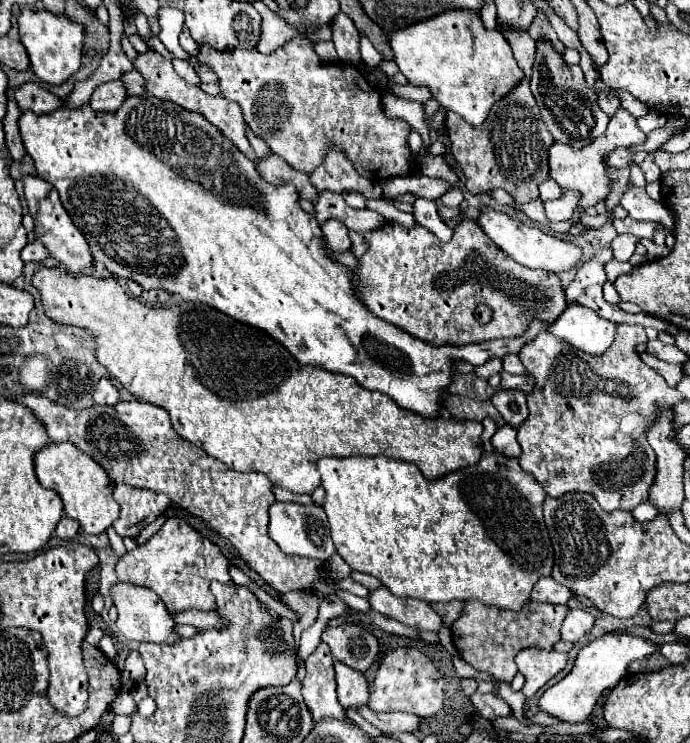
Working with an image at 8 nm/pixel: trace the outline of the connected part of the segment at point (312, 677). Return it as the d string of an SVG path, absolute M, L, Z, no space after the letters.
M322 642L318 648L306 658L306 678L302 682L304 702L310 708L314 722L324 716L330 718L346 718L344 708L336 698L336 682L334 682L334 658L328 646Z

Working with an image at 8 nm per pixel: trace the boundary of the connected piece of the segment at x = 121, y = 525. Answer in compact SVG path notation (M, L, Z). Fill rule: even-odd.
M128 484L114 486L114 498L120 504L120 516L114 520L114 528L120 536L136 538L140 530L154 522L168 506L170 498Z

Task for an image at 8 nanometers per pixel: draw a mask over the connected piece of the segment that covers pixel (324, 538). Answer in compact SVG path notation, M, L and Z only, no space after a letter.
M274 502L268 508L268 514L270 514L268 534L282 548L282 552L316 558L322 562L326 562L334 554L334 544L330 538L328 520L326 520L322 506L314 506L314 504L304 506L304 504L296 504L296 502Z

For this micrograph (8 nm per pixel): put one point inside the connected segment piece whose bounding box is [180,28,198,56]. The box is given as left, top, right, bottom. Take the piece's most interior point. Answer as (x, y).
(186, 42)

